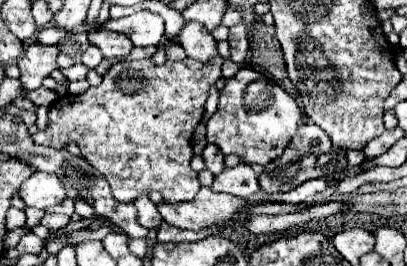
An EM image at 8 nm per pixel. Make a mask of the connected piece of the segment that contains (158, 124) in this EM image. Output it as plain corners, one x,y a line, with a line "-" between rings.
193,58
165,62
155,66
151,60
135,60
135,62
117,62
105,72
103,82
99,86
91,86
83,94
67,94
59,98
49,108
49,126
45,132
39,132
37,144
47,144
53,148
63,148
65,142
75,142
83,158
99,170
119,202
131,202
149,190
157,190
163,194
165,202
179,204
193,200
197,190
201,188
197,182
197,172
191,170
189,160
193,158
191,138
195,126
201,122
205,112
205,100
209,98
211,86
221,78
223,58
213,60
213,64
201,64

